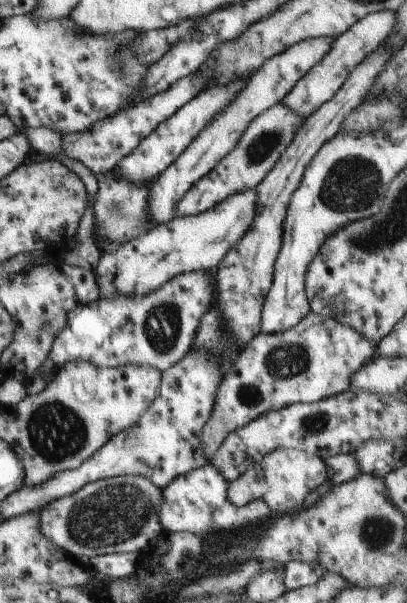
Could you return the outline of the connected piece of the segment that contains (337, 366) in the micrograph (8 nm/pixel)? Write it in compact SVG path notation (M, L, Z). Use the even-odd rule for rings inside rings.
M308 311L296 326L290 327L283 333L258 333L240 350L233 368L222 376L210 416L201 430L201 446L205 457L214 456L223 438L232 431L240 429L243 424L253 421L261 414L275 411L294 403L311 403L343 393L349 388L350 377L359 371L373 358L376 342L364 338L352 327L340 324L332 317L321 317L315 312Z

